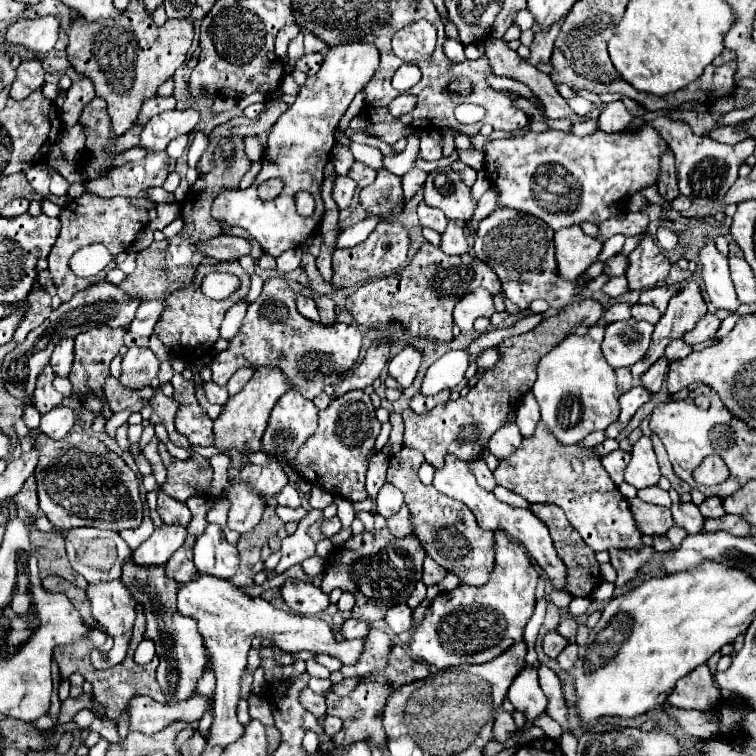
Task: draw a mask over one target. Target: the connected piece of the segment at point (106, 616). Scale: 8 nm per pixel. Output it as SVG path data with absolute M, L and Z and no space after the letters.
M110 581L106 585L88 585L86 595L88 595L88 601L92 605L92 617L96 619L96 623L104 631L108 631L108 635L114 641L112 649L106 655L98 649L92 649L92 653L90 653L92 665L96 669L112 669L114 665L118 665L126 657L126 649L128 649L130 637L132 637L132 627L134 627L134 621L136 621L136 605L138 603L134 601L134 597L130 595L130 591L126 589L126 585L122 581Z

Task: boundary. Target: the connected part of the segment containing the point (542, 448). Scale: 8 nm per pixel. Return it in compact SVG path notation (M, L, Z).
M538 423L534 435L526 437L512 457L500 461L494 479L508 491L522 495L528 503L556 503L594 551L638 549L642 545L642 533L636 527L630 503L624 501L626 497L612 483L594 451L560 445L544 429L544 423Z

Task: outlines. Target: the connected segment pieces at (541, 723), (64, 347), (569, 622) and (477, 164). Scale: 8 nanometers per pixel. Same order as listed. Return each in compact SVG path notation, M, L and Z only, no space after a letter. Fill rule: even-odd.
M547 713L540 715L534 721L533 726L541 728L545 736L551 739L560 739L562 735L562 728L559 723L552 719Z
M64 339L56 345L52 359L50 359L50 365L52 365L56 377L70 379L72 365L74 365L74 341L72 339Z
M564 617L564 619L558 623L556 631L558 631L562 637L574 641L574 637L576 637L576 621L574 621L572 617Z
M456 149L456 151L459 153L459 160L471 166L477 172L479 172L480 169L484 169L485 167L484 170L486 172L484 156L481 150L474 149L471 151L466 151L461 149Z

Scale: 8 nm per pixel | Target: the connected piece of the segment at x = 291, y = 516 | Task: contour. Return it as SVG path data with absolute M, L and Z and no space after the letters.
M276 507L276 513L278 513L278 517L284 521L284 523L288 523L288 521L302 521L304 517L306 517L306 509L304 507L298 507L298 509L286 509L286 507Z

